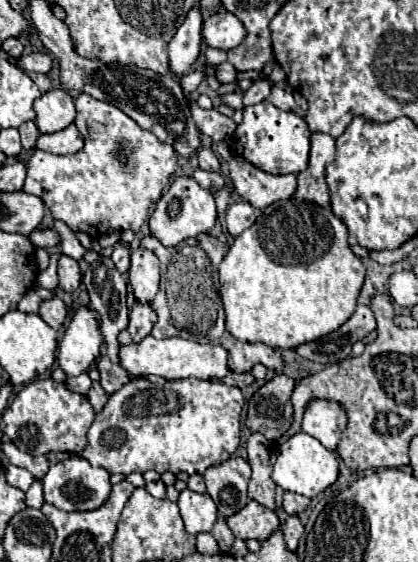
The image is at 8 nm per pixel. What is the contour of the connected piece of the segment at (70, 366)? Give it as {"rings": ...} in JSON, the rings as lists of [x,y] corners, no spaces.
{"rings":[[[89,305],[69,309],[69,325],[57,353],[59,367],[69,377],[85,373],[101,357],[103,341],[101,315],[95,309]]]}

